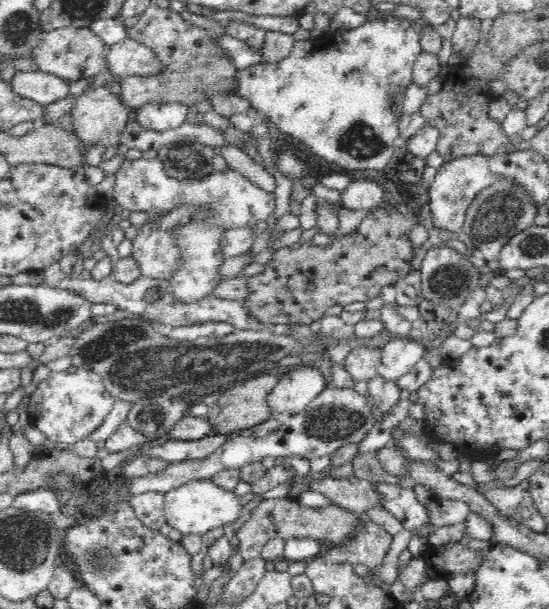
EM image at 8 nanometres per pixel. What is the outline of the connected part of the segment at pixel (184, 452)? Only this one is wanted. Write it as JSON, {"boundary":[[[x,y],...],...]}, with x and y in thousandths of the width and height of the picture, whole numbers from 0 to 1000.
{"boundary":[[[388,711],[375,718],[346,722],[321,724],[306,721],[297,731],[284,731],[264,737],[266,749],[284,749],[304,759],[335,759],[346,755],[375,754],[390,741],[401,737],[424,714]]]}

